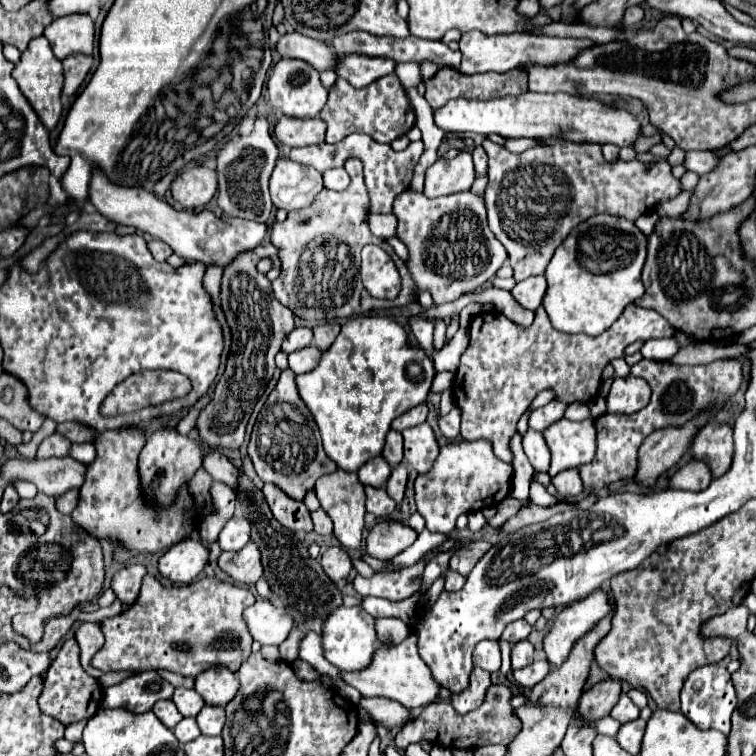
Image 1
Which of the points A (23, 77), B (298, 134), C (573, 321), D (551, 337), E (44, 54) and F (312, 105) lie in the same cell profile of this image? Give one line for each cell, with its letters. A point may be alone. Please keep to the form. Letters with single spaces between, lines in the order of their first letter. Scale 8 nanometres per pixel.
A E
B
C
D
F

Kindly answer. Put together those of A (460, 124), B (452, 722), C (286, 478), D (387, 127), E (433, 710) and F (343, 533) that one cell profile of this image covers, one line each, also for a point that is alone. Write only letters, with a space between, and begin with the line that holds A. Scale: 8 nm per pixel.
A
B E
C
D
F

